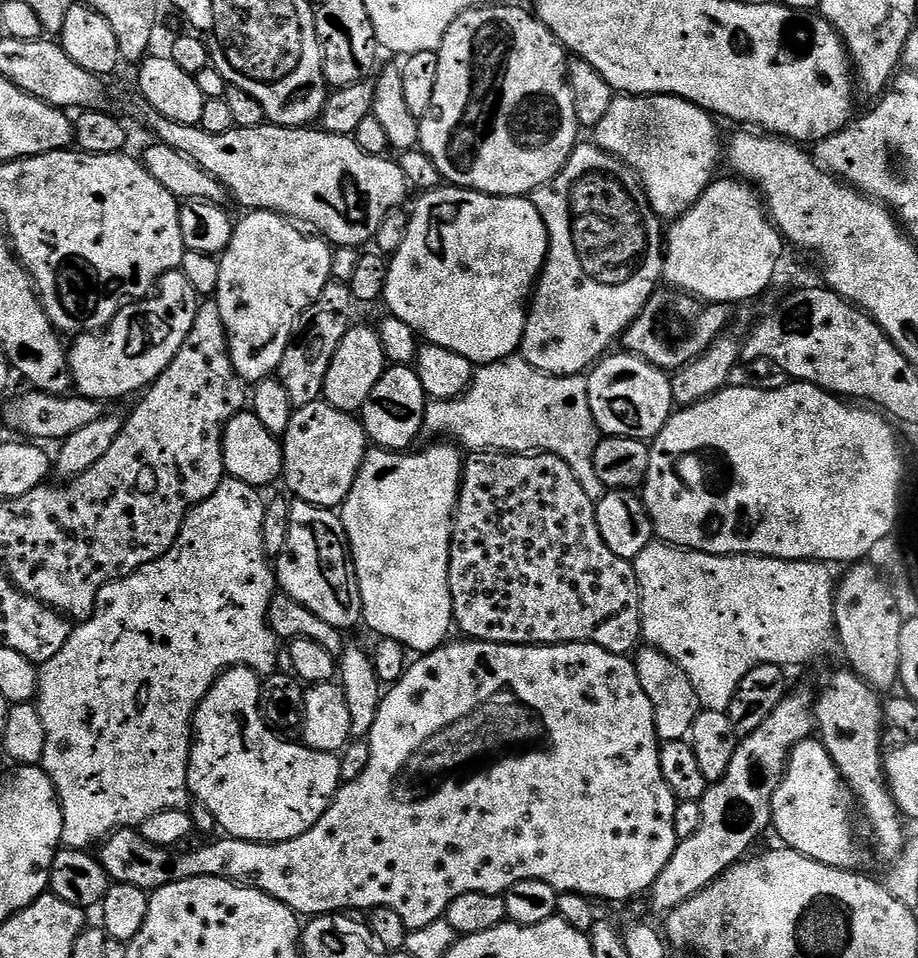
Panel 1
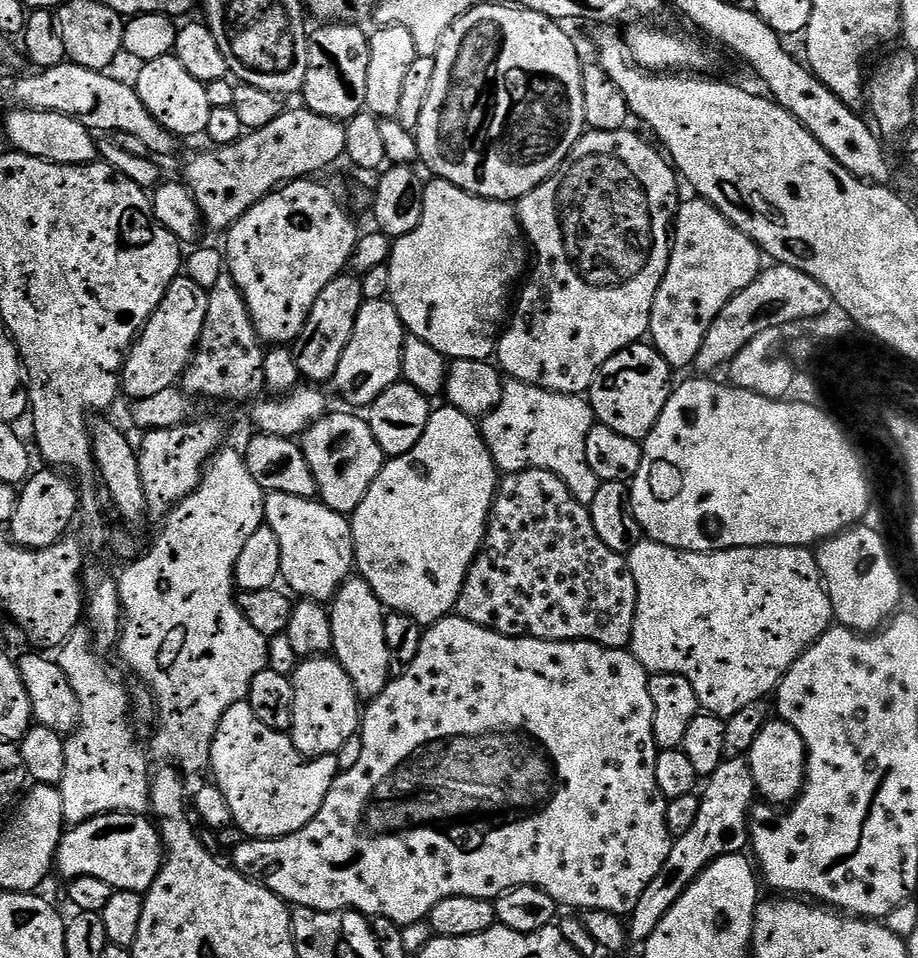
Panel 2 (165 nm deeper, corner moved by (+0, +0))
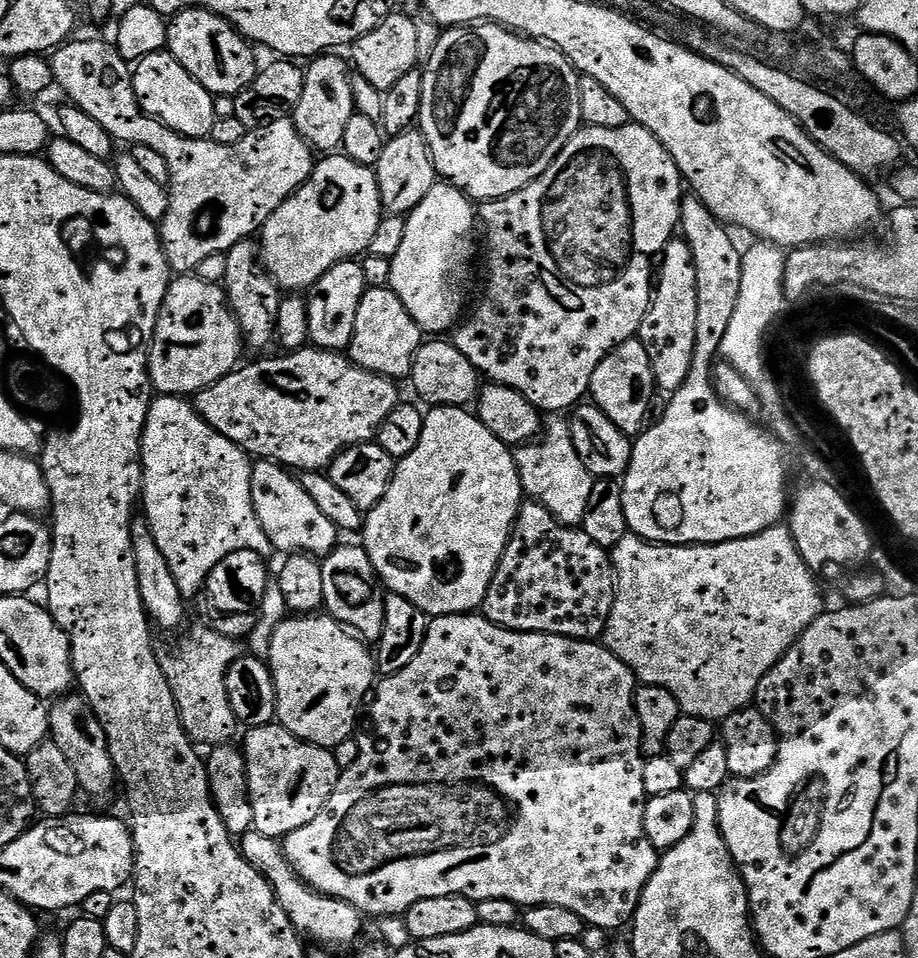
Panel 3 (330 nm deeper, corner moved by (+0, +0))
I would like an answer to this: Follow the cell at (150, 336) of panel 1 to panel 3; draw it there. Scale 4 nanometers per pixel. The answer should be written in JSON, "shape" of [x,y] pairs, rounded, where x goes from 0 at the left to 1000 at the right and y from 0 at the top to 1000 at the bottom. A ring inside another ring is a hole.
{"shape":[[[196,286],[184,295],[176,324],[172,328],[170,348],[161,370],[161,394],[171,410],[205,415],[257,387],[263,379],[261,363],[264,364],[261,335],[248,317],[248,308],[243,300],[219,292],[212,286]]]}

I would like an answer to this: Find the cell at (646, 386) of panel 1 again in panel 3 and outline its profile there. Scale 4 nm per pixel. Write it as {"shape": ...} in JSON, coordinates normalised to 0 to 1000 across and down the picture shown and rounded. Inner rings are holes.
{"shape":[[[696,353],[674,359],[660,374],[656,374],[656,378],[651,378],[651,386],[647,386],[645,391],[644,421],[655,426],[660,436],[664,436],[664,441],[686,457],[696,455],[707,442],[706,429],[714,413],[717,413],[717,406],[708,382],[708,370],[704,370],[704,361],[699,361]]]}

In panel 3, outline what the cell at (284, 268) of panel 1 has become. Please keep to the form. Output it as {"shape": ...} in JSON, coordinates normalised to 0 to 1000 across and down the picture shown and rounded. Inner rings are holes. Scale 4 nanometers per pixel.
{"shape":[[[357,161],[350,167],[339,186],[294,223],[281,243],[286,275],[306,302],[318,307],[339,302],[368,273],[395,268],[420,224],[406,176],[374,161]]]}

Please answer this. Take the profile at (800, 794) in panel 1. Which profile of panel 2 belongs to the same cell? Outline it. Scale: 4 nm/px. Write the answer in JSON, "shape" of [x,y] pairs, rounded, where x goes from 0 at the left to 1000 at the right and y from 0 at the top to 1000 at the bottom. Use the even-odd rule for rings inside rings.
{"shape":[[[849,749],[838,751],[837,756],[826,762],[826,770],[821,770],[821,779],[817,779],[813,792],[829,836],[842,841],[858,841],[871,834],[878,813],[880,785],[876,781],[874,766],[869,766],[865,758]]]}

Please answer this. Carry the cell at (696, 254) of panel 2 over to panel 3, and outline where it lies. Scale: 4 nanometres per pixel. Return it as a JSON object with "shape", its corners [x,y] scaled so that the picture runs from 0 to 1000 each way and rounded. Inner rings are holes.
{"shape":[[[734,248],[721,264],[723,277],[718,277],[717,291],[712,296],[710,319],[699,336],[695,353],[708,370],[708,382],[712,386],[716,406],[731,411],[747,399],[756,374],[758,360],[758,333],[760,332],[760,311],[758,310],[758,283],[754,272],[754,262],[744,248]]]}

